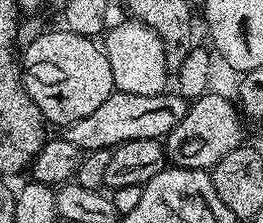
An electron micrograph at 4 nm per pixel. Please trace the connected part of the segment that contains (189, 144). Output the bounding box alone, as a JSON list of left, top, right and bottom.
[165,91,244,171]

